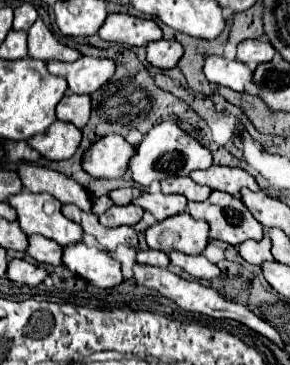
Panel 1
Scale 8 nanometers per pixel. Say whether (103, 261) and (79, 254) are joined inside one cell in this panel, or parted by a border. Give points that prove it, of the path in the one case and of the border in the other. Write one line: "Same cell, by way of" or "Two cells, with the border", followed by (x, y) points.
Same cell, by way of (91, 257)

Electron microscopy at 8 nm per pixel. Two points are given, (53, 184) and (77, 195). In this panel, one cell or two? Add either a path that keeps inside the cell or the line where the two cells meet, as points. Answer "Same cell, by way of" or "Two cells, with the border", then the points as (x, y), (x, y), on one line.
Same cell, by way of (57, 181)

